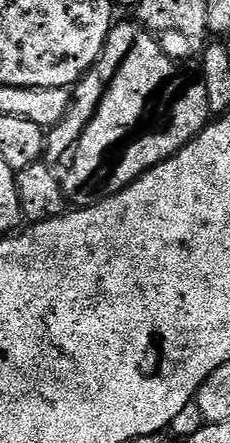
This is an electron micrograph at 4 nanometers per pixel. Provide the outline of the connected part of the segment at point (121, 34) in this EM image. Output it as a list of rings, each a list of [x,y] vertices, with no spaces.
[[[121,20],[112,25],[111,32],[106,40],[106,46],[103,49],[103,54],[95,63],[93,70],[87,73],[72,89],[70,107],[66,117],[64,117],[63,121],[57,126],[54,126],[47,135],[47,148],[44,154],[44,161],[48,165],[57,165],[56,163],[66,153],[68,155],[75,148],[80,135],[83,134],[84,129],[91,122],[93,115],[95,115],[100,100],[103,99],[106,94],[107,84],[115,78],[116,72],[119,70],[121,63],[129,52],[132,51],[133,44],[138,40],[140,33],[141,28],[139,24],[133,20],[131,20],[131,22],[122,22]]]

